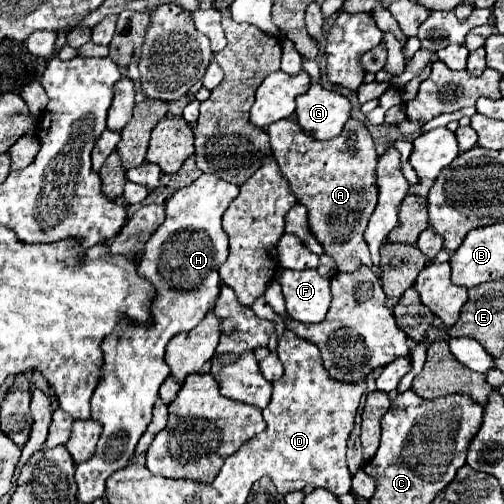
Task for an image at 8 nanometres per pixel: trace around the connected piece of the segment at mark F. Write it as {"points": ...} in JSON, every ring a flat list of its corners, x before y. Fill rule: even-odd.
{"points":[[283,270,277,282,285,296,287,314,299,322,321,322,327,314,329,280,317,270]]}

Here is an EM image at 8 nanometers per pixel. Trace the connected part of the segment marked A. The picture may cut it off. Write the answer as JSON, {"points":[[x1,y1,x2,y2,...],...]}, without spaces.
{"points":[[349,118,337,138,315,140,307,136,297,122,279,120,269,126,267,134,283,178,297,202,307,206,311,234,319,240,325,254,335,260,337,270,353,272,359,266,371,266,363,232,377,206,375,166,379,156,365,124]]}

